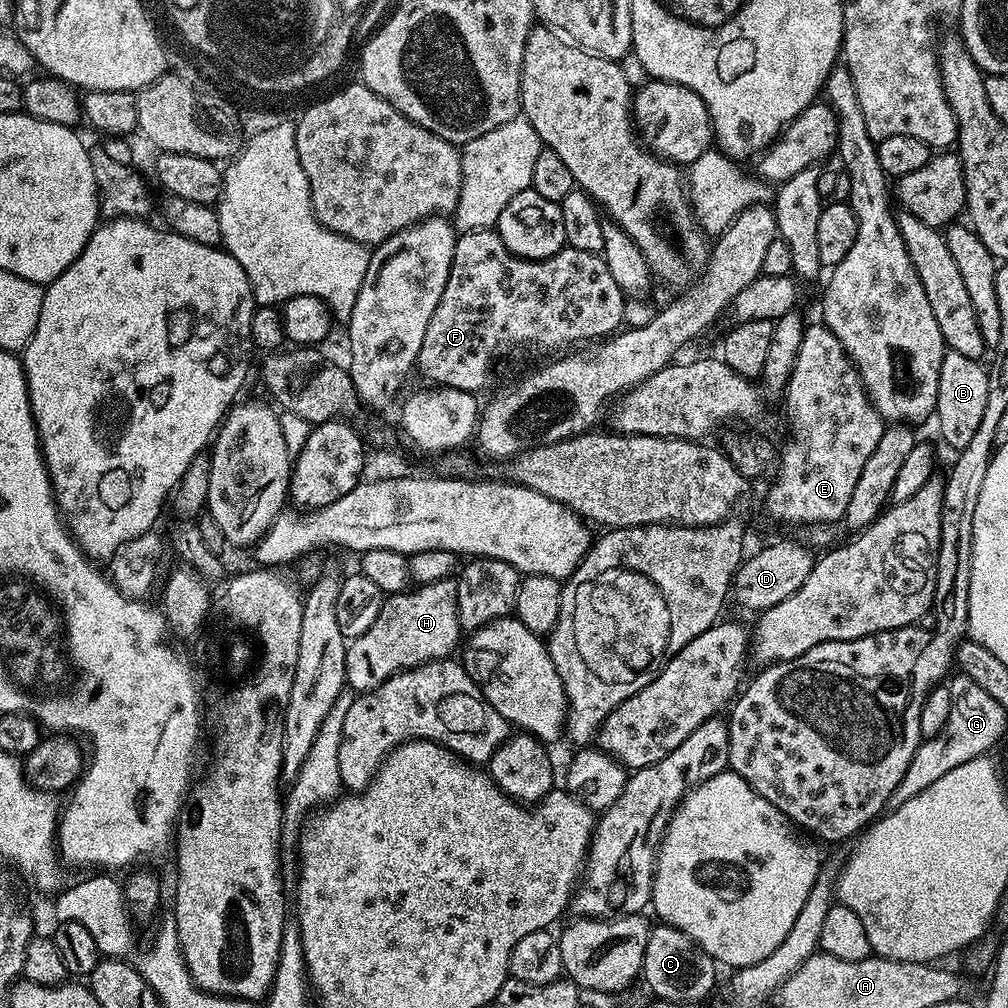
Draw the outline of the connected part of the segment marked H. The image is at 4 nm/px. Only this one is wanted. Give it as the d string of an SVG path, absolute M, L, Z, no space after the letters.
M455 579L422 584L389 595L382 610L378 610L378 618L374 618L374 626L347 645L344 675L347 687L356 694L372 692L399 672L451 657L456 643L457 648L461 643L460 636L462 640Z

